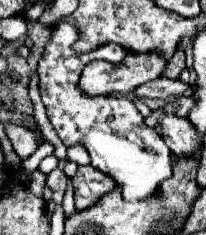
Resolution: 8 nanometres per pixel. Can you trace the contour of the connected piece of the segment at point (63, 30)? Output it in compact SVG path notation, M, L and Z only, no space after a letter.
M60 21L52 29L52 35L46 43L46 51L38 63L40 95L48 119L66 147L84 145L88 149L92 157L92 165L116 181L126 201L150 199L158 193L160 183L172 177L168 145L156 133L156 129L144 123L134 103L124 103L126 99L118 99L118 97L110 97L110 101L104 101L102 97L88 97L78 87L78 79L86 63L94 59L120 63L128 53L120 45L110 43L110 45L102 45L92 53L78 55L72 49L76 39L78 39L76 27L68 25L66 21Z

